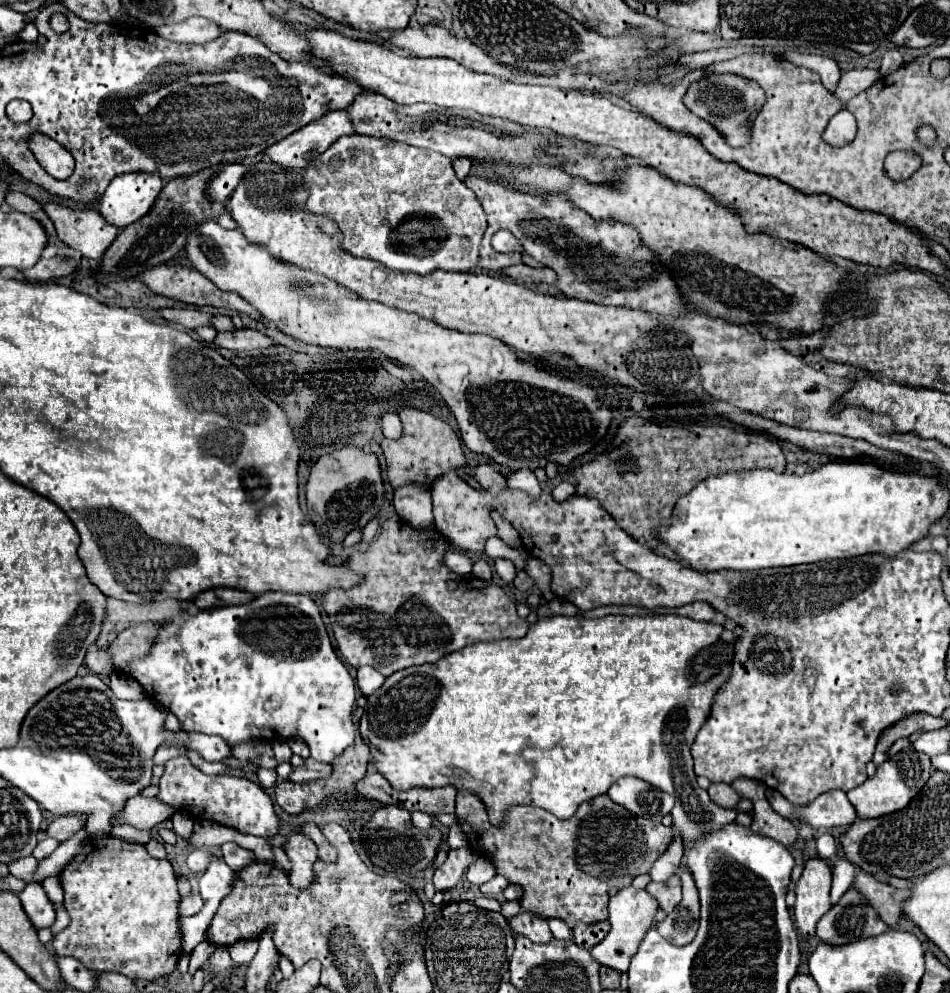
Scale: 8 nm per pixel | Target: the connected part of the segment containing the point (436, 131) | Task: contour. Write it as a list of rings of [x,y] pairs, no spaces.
[[[362,92],[354,98],[354,102],[346,108],[350,122],[358,134],[392,138],[406,142],[410,146],[430,148],[450,158],[470,158],[470,160],[528,160],[534,152],[546,148],[550,142],[534,128],[504,120],[504,118],[488,118],[472,110],[450,110],[440,108],[436,104],[412,104],[398,106],[386,96]]]

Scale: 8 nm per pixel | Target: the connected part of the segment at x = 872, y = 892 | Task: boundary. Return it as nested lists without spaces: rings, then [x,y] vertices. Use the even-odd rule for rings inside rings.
[[[858,872],[854,878],[854,888],[860,896],[868,900],[868,904],[876,910],[876,914],[888,924],[894,926],[900,918],[900,900],[908,896],[908,890],[896,890],[886,882],[876,880],[866,872]]]

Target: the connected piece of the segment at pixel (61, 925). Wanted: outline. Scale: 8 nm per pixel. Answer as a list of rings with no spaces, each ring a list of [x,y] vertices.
[[[62,906],[62,908],[59,908],[56,911],[56,921],[50,928],[53,936],[60,933],[66,926],[68,926],[69,923],[70,917],[68,916],[68,913],[66,912],[64,906]]]

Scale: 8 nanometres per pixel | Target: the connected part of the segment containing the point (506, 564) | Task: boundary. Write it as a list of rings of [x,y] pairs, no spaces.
[[[498,558],[498,560],[494,562],[494,568],[496,568],[498,576],[500,576],[504,582],[512,582],[516,570],[514,570],[514,564],[512,564],[510,560],[502,560],[502,558]]]

